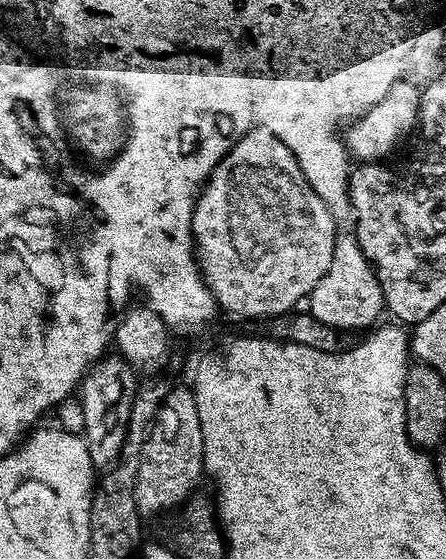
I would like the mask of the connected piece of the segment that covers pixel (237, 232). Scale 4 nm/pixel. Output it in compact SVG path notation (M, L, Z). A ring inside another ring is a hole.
M263 129L247 131L241 139L235 140L228 152L222 157L222 161L212 171L212 176L204 184L200 195L196 199L196 208L192 214L192 237L196 244L196 258L200 265L200 272L204 275L204 283L212 290L212 296L216 298L217 308L221 312L229 311L232 315L241 315L244 319L262 319L267 317L279 317L291 312L292 307L299 299L307 300L312 290L322 281L324 274L330 269L330 261L334 257L334 245L338 234L337 220L328 212L328 207L322 201L318 193L306 181L294 153L274 137L274 133Z

